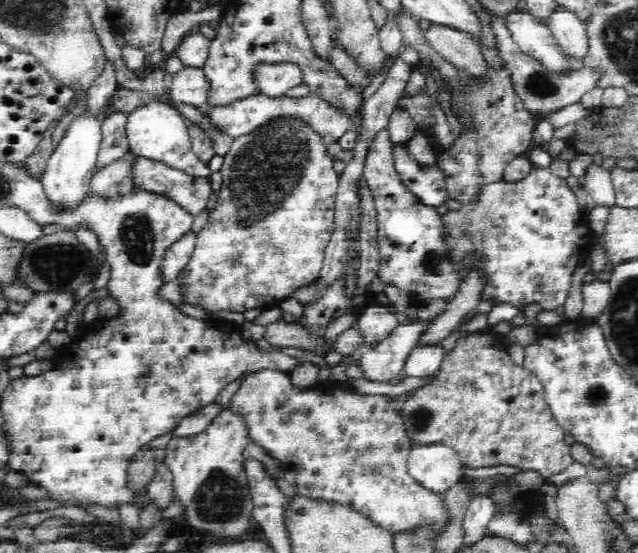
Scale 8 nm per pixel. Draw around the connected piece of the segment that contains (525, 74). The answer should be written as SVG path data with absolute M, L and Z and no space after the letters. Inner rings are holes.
M490 17L492 17L493 32L497 34L496 41L498 41L498 46L500 46L500 55L504 57L506 66L510 68L514 97L523 104L525 110L532 117L537 119L547 118L551 113L564 108L564 106L580 102L580 98L595 87L599 77L597 70L591 70L591 68L573 70L571 67L563 71L548 69L548 67L542 65L540 60L524 54L516 46L510 33L506 31L506 22L503 21L503 17Z

